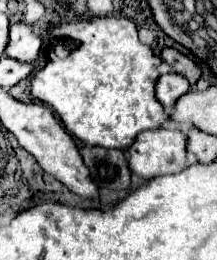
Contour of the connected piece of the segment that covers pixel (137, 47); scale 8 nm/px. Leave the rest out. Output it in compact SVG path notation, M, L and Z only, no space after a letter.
M90 17L86 21L64 23L52 29L52 43L54 47L48 51L48 63L32 79L32 95L50 105L64 123L66 131L86 145L120 151L130 149L138 133L160 129L164 121L170 119L166 111L174 107L180 95L186 95L192 89L188 79L178 73L160 77L158 65L162 61L152 53L148 45L140 43L136 25L124 17Z

